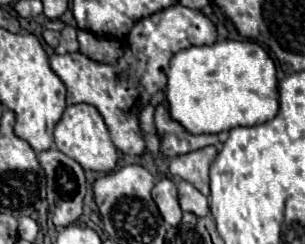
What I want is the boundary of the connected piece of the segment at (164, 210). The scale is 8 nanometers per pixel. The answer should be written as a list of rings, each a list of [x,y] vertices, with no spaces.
[[[162,179],[152,189],[152,197],[154,197],[164,221],[168,225],[176,227],[182,219],[182,209],[178,205],[178,195],[176,195],[176,185],[170,179]]]

